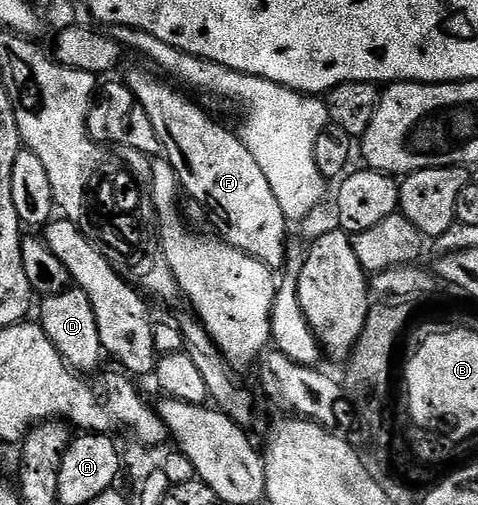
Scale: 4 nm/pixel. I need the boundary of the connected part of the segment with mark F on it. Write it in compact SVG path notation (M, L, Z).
M134 70L124 78L126 87L140 100L144 112L148 112L148 120L152 120L152 128L162 145L162 154L165 161L170 163L170 167L176 172L178 181L182 184L182 189L187 195L190 194L202 206L207 206L214 213L214 218L218 221L217 233L221 235L230 245L237 250L243 250L248 256L260 260L264 265L271 268L282 268L286 265L286 226L288 220L284 216L284 208L280 208L279 201L276 200L275 193L272 192L268 179L264 177L264 171L260 164L256 164L256 159L252 157L252 152L244 148L241 138L233 129L225 130L218 122L213 122L192 99L189 93L181 94L177 90L177 85L169 86L166 82L161 82L154 74L149 74L146 70Z

